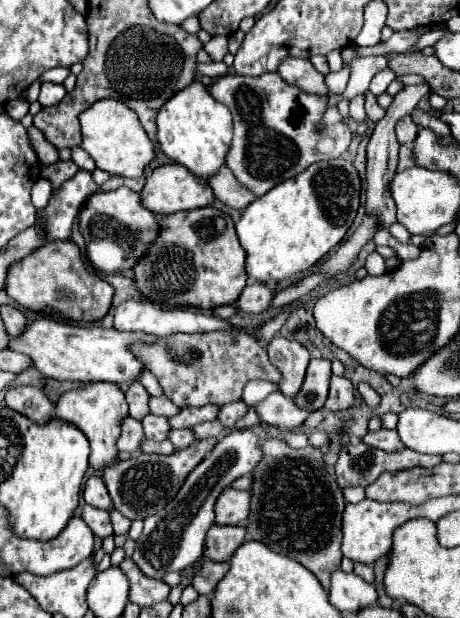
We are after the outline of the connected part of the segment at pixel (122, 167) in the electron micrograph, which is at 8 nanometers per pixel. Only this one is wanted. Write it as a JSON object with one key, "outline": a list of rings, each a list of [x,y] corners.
{"outline":[[[98,100],[86,112],[80,114],[80,124],[84,138],[82,148],[90,154],[96,166],[108,174],[124,178],[142,178],[150,162],[156,158],[154,142],[146,136],[142,126],[138,126],[138,118],[134,118],[134,112],[130,112],[130,108],[126,108],[120,100]]]}

